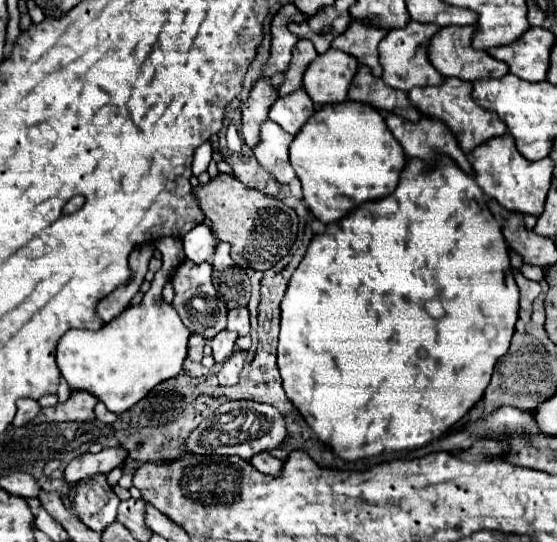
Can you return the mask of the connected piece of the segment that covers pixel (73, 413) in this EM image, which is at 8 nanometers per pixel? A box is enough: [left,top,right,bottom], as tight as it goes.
[43,391,97,421]

